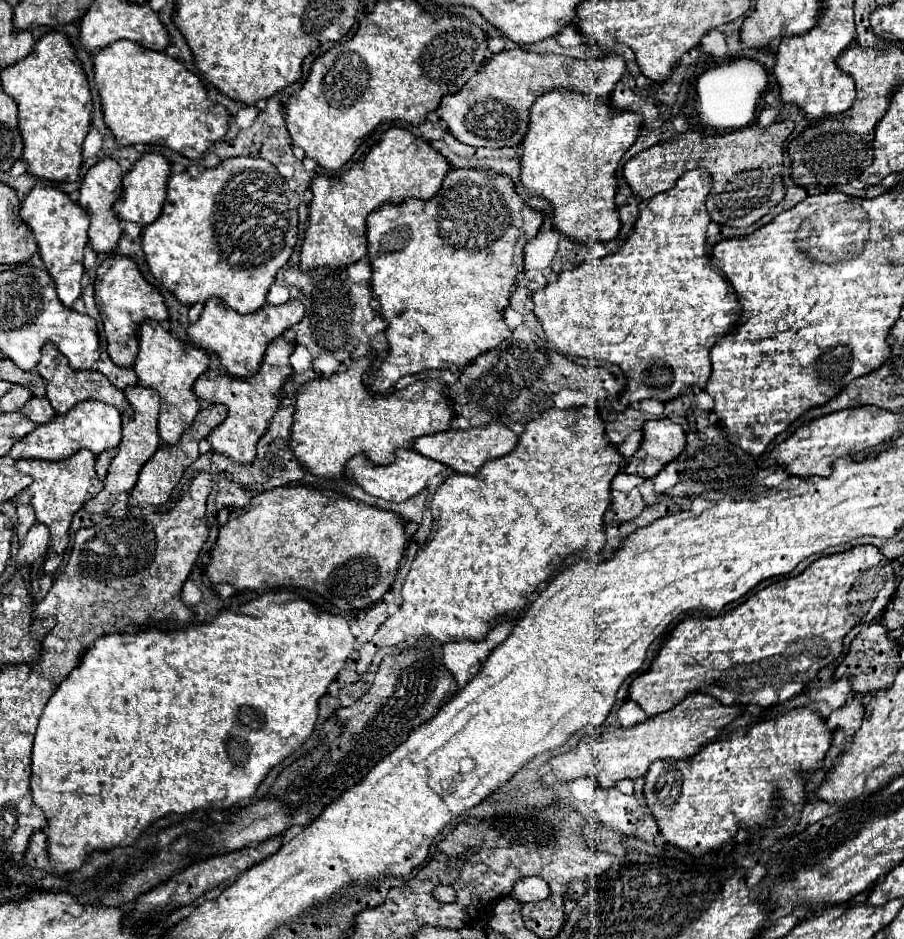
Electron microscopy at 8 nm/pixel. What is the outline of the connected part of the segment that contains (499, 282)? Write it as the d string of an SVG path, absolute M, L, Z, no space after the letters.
M450 170L450 174L446 174L444 184L440 188L440 192L430 198L430 200L406 200L398 206L384 206L376 212L372 212L366 218L366 240L368 240L368 258L370 258L370 266L372 266L372 278L370 278L370 286L374 296L378 298L378 314L386 320L386 340L390 346L388 356L382 360L378 372L374 372L370 377L370 388L373 392L388 392L402 376L408 374L418 374L424 370L458 370L462 366L466 366L470 360L474 360L476 356L496 348L502 340L506 340L512 332L506 326L502 314L498 308L508 304L510 298L510 288L516 282L518 272L524 268L522 264L522 256L524 256L524 244L536 236L536 232L540 230L542 224L542 214L528 208L522 198L516 194L514 184L508 176L490 176L486 170Z

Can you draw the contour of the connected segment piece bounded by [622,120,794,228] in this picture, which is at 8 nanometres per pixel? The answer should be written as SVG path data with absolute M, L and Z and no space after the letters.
M776 122L770 128L758 128L750 124L736 132L710 134L706 130L686 130L684 134L674 134L672 138L642 150L638 156L624 164L624 180L632 194L640 200L650 200L652 196L670 190L676 180L686 170L708 170L712 176L712 190L706 200L706 210L712 222L722 226L748 228L766 216L782 198L782 146L792 134L794 122Z

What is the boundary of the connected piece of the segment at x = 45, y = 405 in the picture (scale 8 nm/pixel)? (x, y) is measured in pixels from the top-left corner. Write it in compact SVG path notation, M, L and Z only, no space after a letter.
M32 398L28 404L22 408L22 414L32 420L36 426L48 424L54 418L54 410L46 398Z

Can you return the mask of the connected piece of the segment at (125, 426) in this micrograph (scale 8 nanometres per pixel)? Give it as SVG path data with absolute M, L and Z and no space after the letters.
M128 386L124 390L124 394L126 394L126 398L132 406L134 416L129 418L127 414L122 414L122 442L118 444L118 456L112 458L112 464L108 468L104 488L100 490L100 494L96 494L92 500L88 500L84 504L84 510L88 510L88 512L106 512L106 510L110 510L110 506L114 504L114 500L120 494L128 494L132 490L132 486L136 484L140 468L160 448L160 438L158 438L158 430L156 430L156 418L158 418L158 408L160 408L158 392L150 390L150 388L142 388L142 386Z

